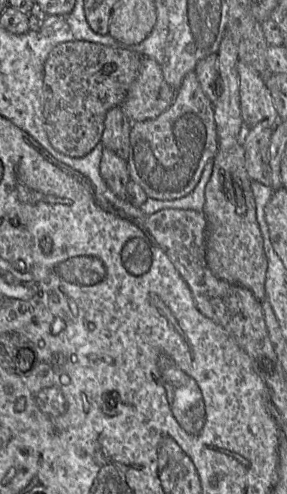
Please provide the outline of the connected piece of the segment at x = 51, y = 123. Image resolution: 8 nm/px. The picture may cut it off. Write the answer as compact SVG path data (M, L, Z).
M88 41L58 44L44 65L43 117L52 147L65 156L82 158L101 141L106 113L120 106L139 74L142 55Z

